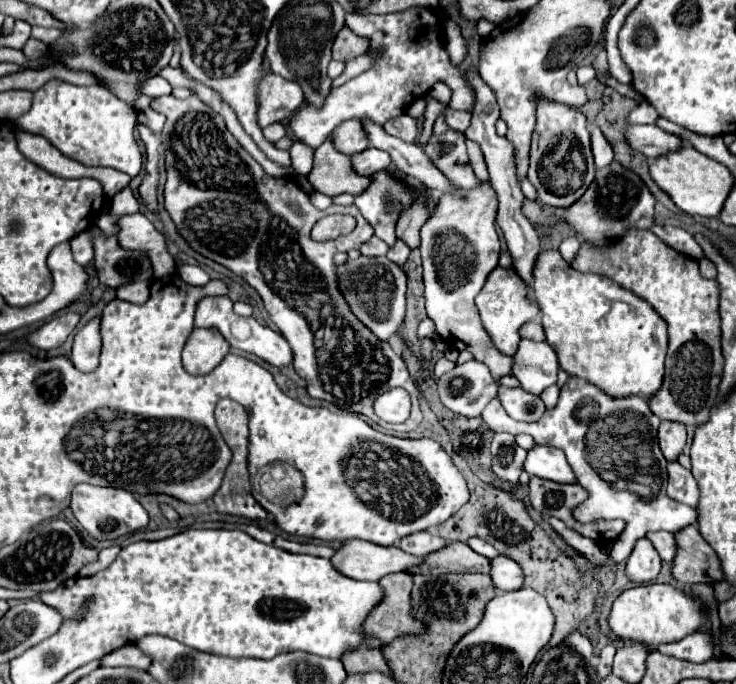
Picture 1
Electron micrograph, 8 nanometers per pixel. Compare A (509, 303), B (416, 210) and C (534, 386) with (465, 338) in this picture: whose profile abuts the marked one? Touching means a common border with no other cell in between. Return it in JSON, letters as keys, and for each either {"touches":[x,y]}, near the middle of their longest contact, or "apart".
{"A":{"touches":[480,317]},"B":{"touches":[420,231]},"C":{"touches":[512,365]}}

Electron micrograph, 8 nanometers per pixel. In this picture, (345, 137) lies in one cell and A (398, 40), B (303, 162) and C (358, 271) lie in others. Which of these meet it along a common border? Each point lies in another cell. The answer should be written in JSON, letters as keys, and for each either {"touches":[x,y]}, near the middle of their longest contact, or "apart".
{"A":{"touches":[341,122]},"B":"apart","C":"apart"}

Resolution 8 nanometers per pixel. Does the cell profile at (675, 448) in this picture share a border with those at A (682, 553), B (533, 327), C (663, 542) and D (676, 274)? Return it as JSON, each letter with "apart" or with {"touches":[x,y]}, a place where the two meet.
{"A":"apart","B":"apart","C":"apart","D":{"touches":[674,422]}}

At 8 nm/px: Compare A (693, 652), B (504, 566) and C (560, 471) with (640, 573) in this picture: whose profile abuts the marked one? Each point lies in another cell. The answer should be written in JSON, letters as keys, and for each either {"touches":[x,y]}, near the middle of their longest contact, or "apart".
{"A":"apart","B":"apart","C":"apart"}

